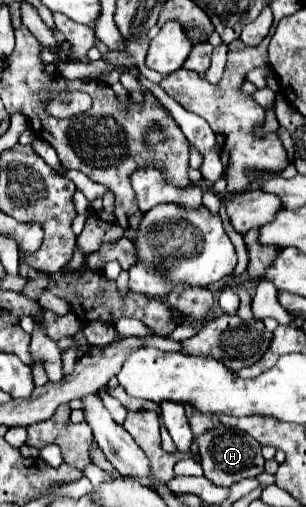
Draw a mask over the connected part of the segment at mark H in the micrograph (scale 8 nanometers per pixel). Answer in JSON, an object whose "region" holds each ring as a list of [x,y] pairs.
{"region":[[[216,428],[204,436],[198,436],[196,444],[200,446],[198,452],[202,456],[204,476],[216,486],[232,486],[234,482],[240,482],[244,478],[256,478],[264,472],[262,446],[248,434],[242,434],[238,430],[236,434],[224,434],[222,428]]]}

